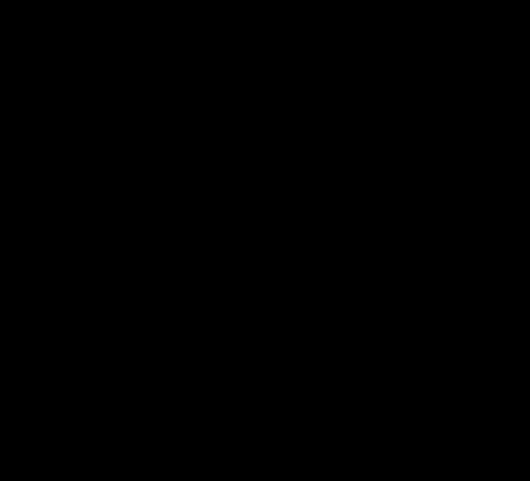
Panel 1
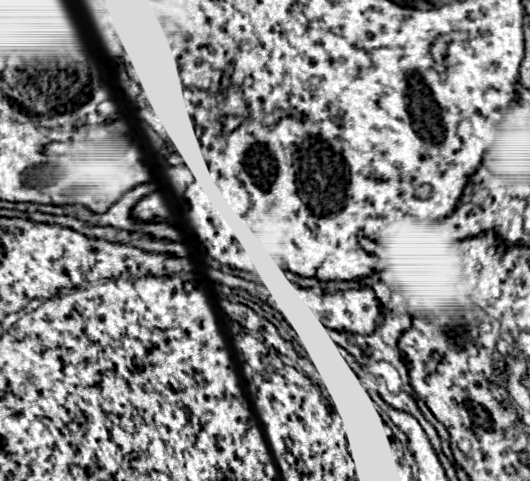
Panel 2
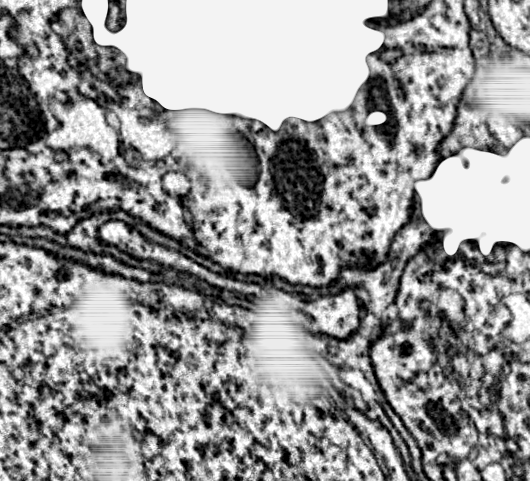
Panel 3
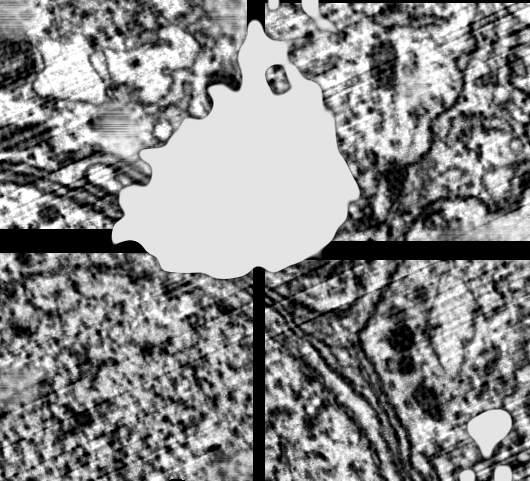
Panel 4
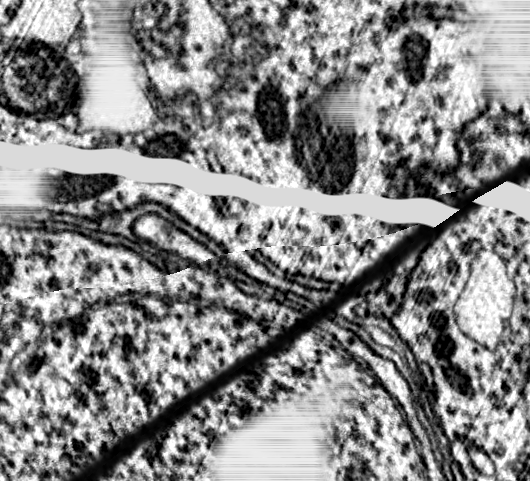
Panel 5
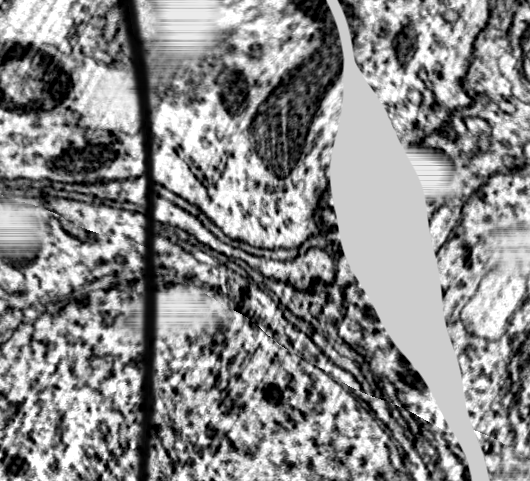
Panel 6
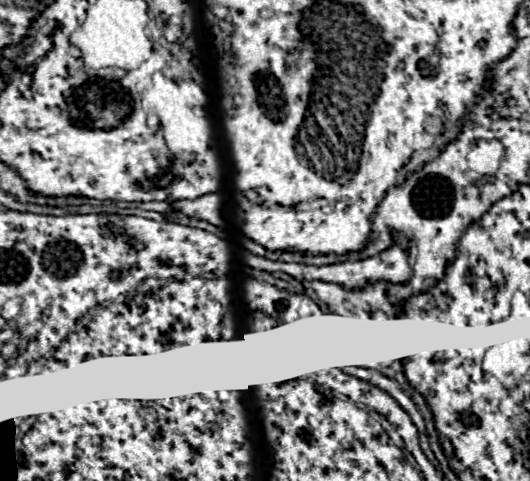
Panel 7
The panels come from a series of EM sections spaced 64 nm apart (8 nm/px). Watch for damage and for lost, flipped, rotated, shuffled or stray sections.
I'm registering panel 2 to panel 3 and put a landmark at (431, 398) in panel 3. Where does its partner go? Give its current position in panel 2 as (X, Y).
(458, 384)

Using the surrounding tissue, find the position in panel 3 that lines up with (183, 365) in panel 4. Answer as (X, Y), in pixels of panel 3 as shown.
(201, 390)

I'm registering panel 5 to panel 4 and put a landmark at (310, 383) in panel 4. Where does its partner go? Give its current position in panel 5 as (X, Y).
(348, 367)

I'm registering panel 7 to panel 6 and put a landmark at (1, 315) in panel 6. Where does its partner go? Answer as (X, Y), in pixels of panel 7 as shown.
(42, 331)

